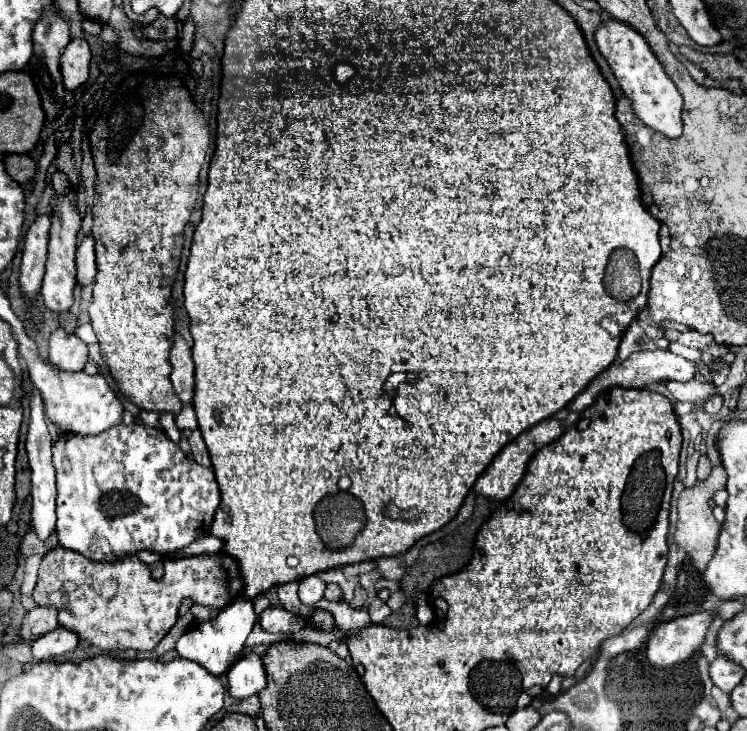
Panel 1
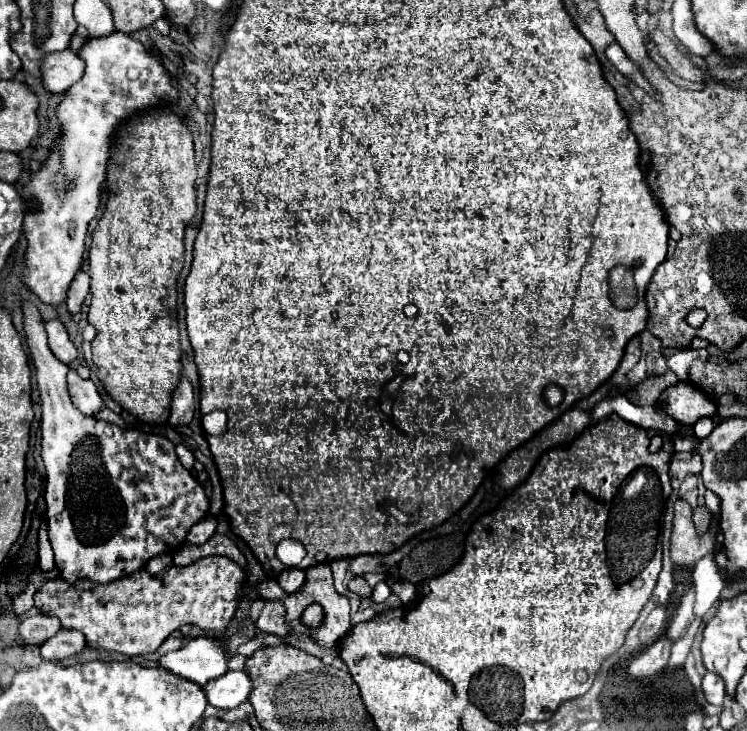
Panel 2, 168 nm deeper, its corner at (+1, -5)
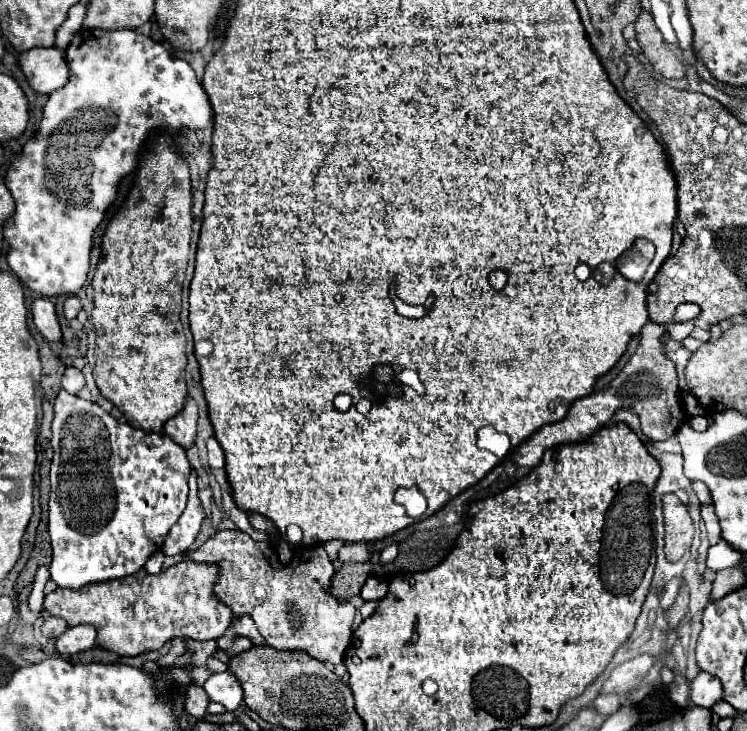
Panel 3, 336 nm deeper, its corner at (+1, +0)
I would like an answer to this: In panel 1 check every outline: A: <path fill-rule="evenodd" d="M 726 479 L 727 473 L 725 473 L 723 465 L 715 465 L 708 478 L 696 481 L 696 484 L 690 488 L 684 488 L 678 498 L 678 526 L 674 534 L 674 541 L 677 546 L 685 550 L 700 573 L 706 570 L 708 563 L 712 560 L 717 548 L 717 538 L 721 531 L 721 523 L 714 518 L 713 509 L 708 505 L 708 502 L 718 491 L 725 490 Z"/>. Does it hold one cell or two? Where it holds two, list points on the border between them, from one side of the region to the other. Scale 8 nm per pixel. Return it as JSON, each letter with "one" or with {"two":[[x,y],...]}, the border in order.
{"A":"one"}

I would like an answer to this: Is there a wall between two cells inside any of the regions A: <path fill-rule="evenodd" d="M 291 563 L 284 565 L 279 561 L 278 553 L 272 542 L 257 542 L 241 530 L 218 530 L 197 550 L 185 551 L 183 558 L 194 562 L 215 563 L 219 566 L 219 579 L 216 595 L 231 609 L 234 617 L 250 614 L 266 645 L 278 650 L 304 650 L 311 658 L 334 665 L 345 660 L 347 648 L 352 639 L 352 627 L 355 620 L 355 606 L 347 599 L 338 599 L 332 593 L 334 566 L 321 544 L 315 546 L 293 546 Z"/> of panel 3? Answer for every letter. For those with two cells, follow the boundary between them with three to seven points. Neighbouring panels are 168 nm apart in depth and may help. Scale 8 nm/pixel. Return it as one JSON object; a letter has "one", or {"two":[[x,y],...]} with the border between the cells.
{"A":"one"}

